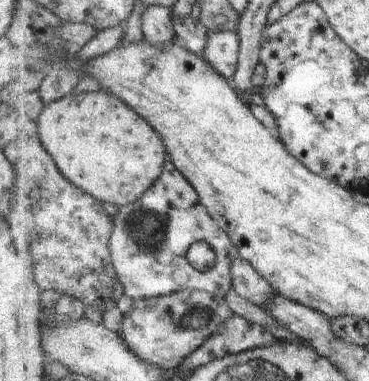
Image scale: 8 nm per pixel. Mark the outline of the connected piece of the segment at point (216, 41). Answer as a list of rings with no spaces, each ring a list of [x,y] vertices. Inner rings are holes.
[[[208,30],[208,42],[200,56],[219,75],[231,82],[240,62],[240,43],[237,32]]]

